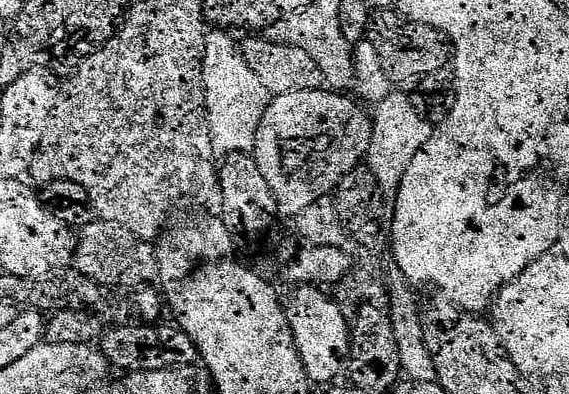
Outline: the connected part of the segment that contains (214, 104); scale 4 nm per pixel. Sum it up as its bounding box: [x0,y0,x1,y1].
[205,29,273,155]

